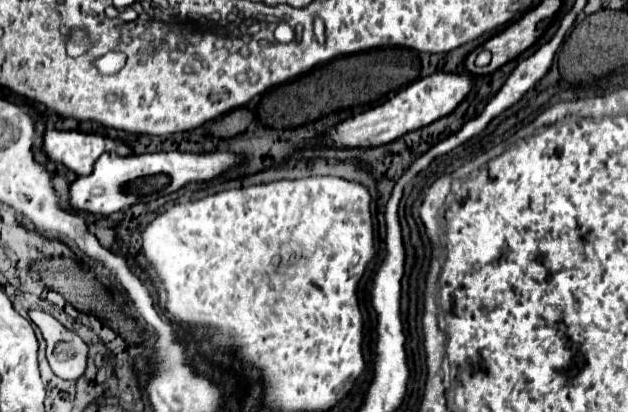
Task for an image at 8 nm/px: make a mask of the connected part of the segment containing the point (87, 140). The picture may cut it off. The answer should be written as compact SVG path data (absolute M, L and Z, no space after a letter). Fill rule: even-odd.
M46 131L44 149L52 161L66 165L76 175L90 175L102 153L115 152L122 156L132 153L125 142L78 131Z

